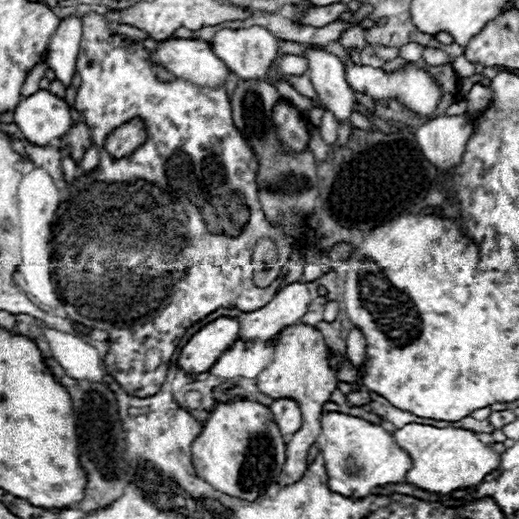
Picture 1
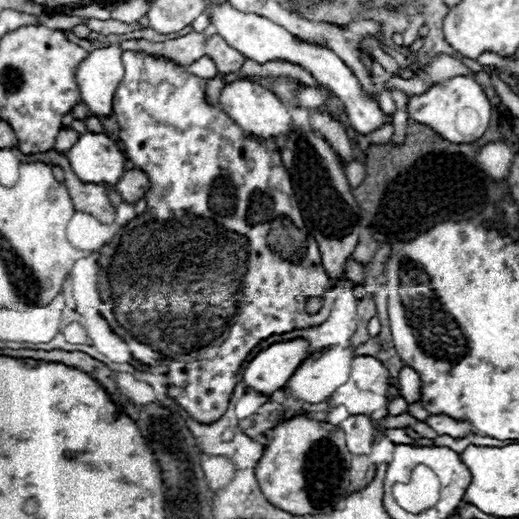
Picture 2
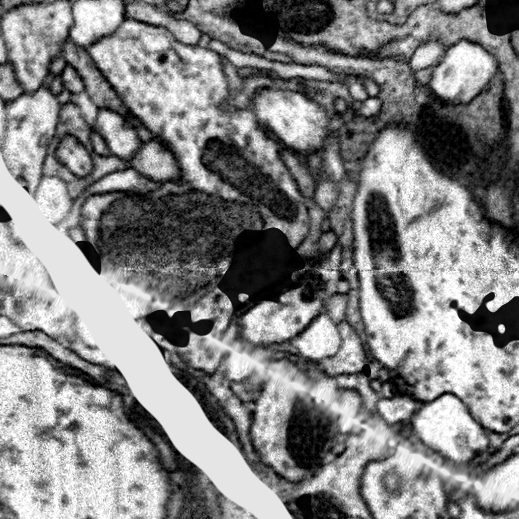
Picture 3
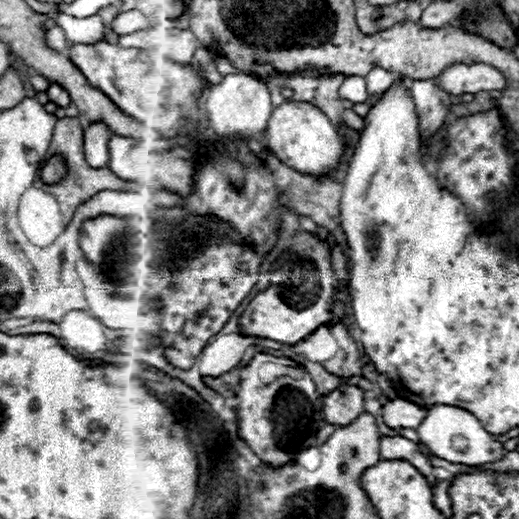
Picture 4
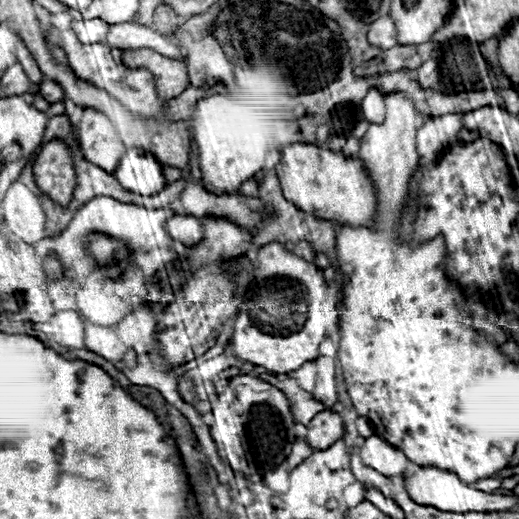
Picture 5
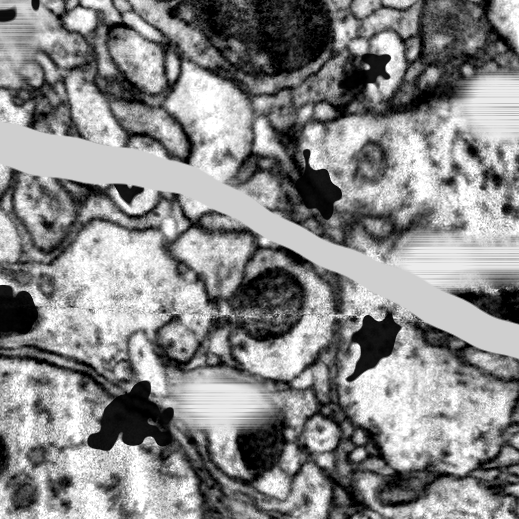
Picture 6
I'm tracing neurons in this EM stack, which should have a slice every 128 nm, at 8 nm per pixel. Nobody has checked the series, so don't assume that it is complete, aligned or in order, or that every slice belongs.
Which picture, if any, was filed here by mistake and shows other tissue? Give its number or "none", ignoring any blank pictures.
none

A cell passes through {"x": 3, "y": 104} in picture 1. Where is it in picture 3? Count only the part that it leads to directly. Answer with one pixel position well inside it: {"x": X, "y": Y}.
{"x": 33, "y": 33}

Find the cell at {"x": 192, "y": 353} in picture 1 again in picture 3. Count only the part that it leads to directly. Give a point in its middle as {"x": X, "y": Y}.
{"x": 276, "y": 320}

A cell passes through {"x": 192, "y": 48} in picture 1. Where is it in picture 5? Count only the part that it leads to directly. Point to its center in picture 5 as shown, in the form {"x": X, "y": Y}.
{"x": 331, "y": 186}

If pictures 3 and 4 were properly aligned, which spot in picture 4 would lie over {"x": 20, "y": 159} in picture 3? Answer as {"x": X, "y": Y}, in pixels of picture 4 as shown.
{"x": 16, "y": 175}

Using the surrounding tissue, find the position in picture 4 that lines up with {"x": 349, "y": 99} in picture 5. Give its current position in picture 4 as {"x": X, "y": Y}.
{"x": 349, "y": 65}

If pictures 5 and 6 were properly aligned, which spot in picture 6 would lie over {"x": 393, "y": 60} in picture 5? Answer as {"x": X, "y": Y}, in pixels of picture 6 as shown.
{"x": 383, "y": 20}

